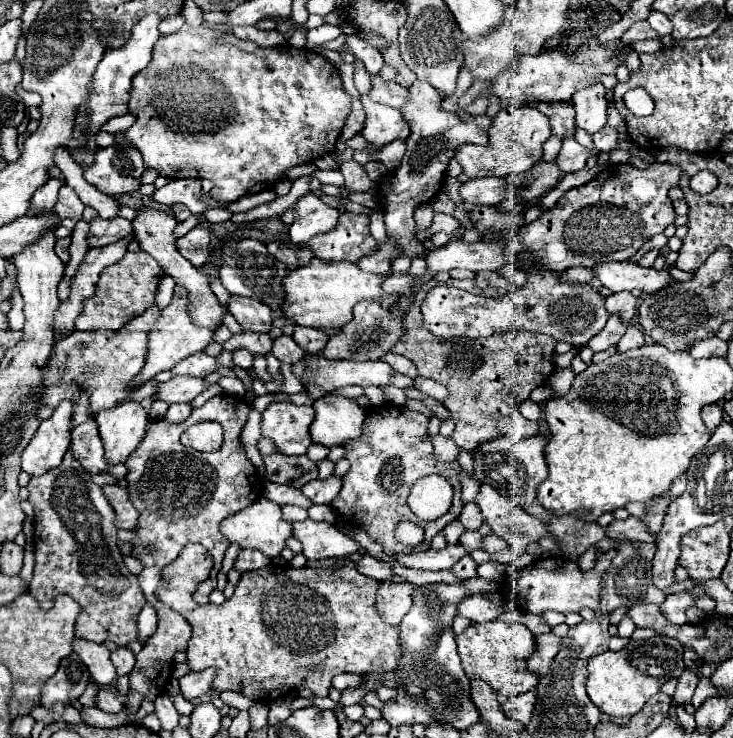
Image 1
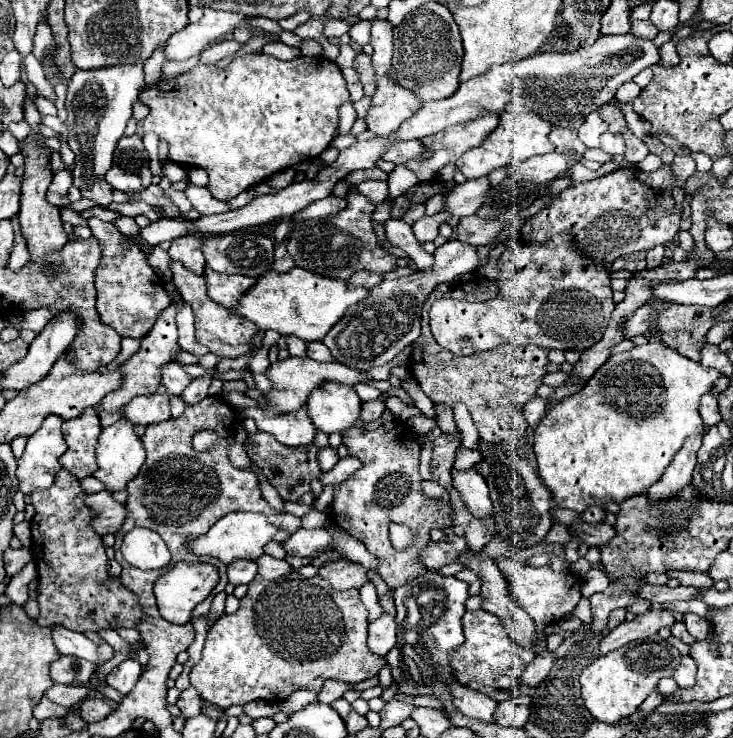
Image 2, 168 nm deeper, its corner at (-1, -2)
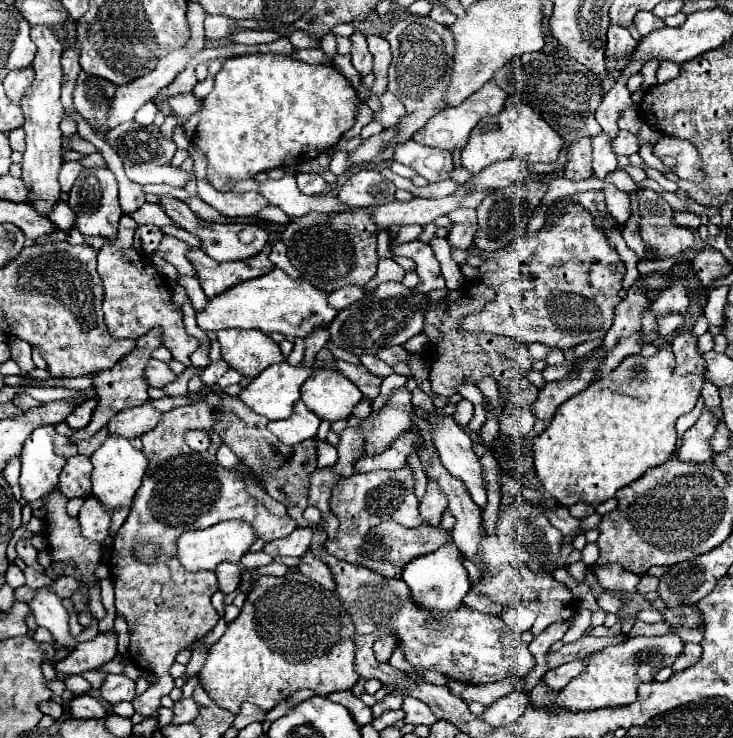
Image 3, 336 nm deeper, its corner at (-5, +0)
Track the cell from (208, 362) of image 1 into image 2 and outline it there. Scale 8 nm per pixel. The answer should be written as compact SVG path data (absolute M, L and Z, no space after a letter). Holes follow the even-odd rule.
M169 362L161 370L161 384L167 388L169 394L181 394L191 378L185 374L185 368L177 362Z

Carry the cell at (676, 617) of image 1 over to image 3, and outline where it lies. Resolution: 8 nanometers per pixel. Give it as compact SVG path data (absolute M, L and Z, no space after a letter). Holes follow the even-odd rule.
M583 656L583 658L577 658L573 662L567 662L567 664L555 668L555 670L547 670L543 676L543 682L547 682L555 690L561 690L583 670L583 666L587 666L589 660L591 660L591 656Z

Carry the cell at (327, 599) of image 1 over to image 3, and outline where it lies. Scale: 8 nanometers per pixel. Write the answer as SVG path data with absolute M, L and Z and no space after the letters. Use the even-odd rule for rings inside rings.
M289 570L285 576L257 576L253 590L247 594L247 600L241 608L241 614L227 626L225 634L219 638L217 644L209 648L215 652L215 646L225 646L229 654L209 654L205 666L201 668L199 682L209 698L237 714L243 702L251 702L263 710L271 710L281 700L285 700L291 692L311 688L317 694L331 694L337 690L351 690L353 684L359 680L355 672L355 642L353 642L355 626L351 616L347 614L343 602L339 602L335 592L323 590L317 582L303 578L297 570Z

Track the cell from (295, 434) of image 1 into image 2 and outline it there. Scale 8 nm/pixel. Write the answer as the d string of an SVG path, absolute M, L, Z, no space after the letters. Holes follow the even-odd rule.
M301 406L297 412L275 416L275 418L265 416L265 412L259 408L245 408L241 411L240 417L253 418L259 430L273 434L285 446L307 446L313 442L317 432L311 418L307 416L305 406Z

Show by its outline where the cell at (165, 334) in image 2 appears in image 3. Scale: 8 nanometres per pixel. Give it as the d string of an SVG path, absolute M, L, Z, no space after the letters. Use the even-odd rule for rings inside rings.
M153 330L153 332L145 334L143 338L139 338L139 340L137 340L137 348L135 348L131 354L127 354L123 360L119 360L113 368L93 374L93 388L97 390L97 396L99 396L97 402L99 402L99 404L97 404L97 408L95 408L95 412L93 412L93 418L91 418L89 426L87 426L85 430L75 432L75 434L69 438L71 442L79 442L79 440L85 440L85 438L91 438L99 428L107 426L107 422L109 422L117 412L147 402L147 398L149 398L149 394L147 394L149 384L147 384L147 380L145 380L145 368L147 368L147 362L151 360L151 352L157 350L159 346L161 346L161 330Z

